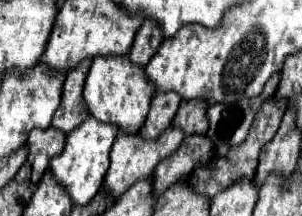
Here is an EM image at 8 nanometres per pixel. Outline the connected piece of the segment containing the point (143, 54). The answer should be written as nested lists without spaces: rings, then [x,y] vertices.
[[[142,24],[140,30],[136,32],[136,40],[128,54],[130,62],[136,66],[146,66],[148,60],[156,54],[160,44],[162,44],[160,32],[156,32],[156,28],[152,28],[152,24]]]

